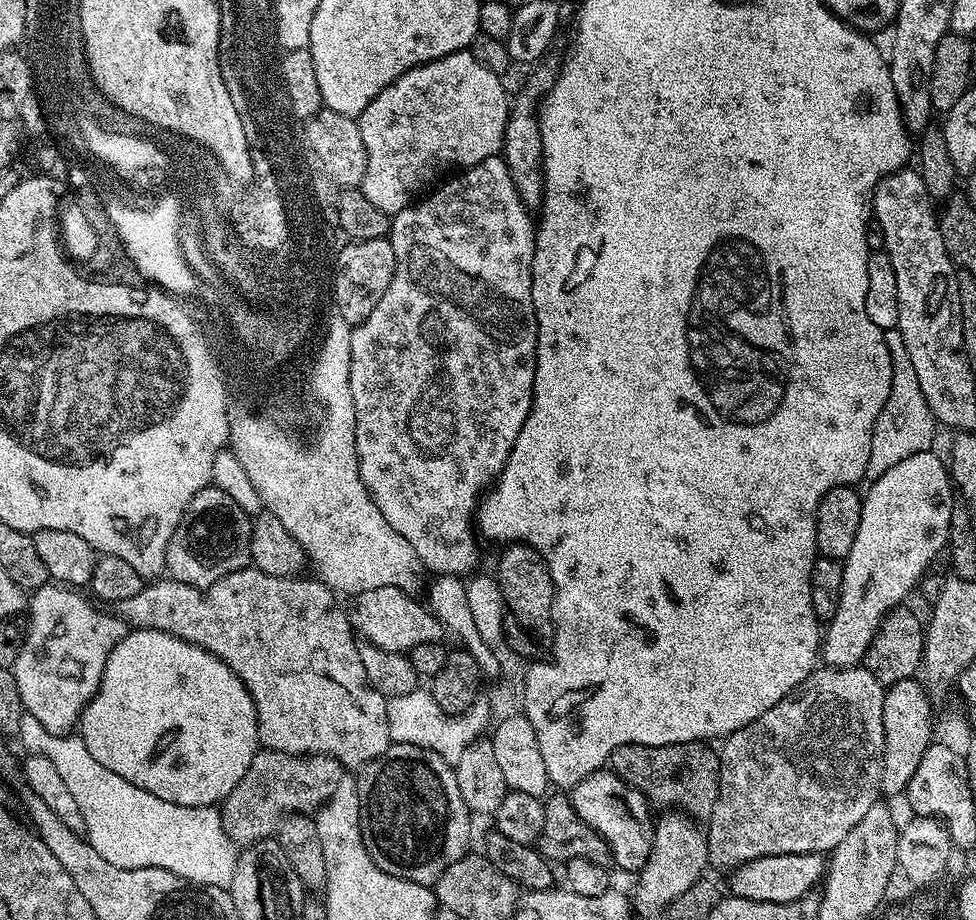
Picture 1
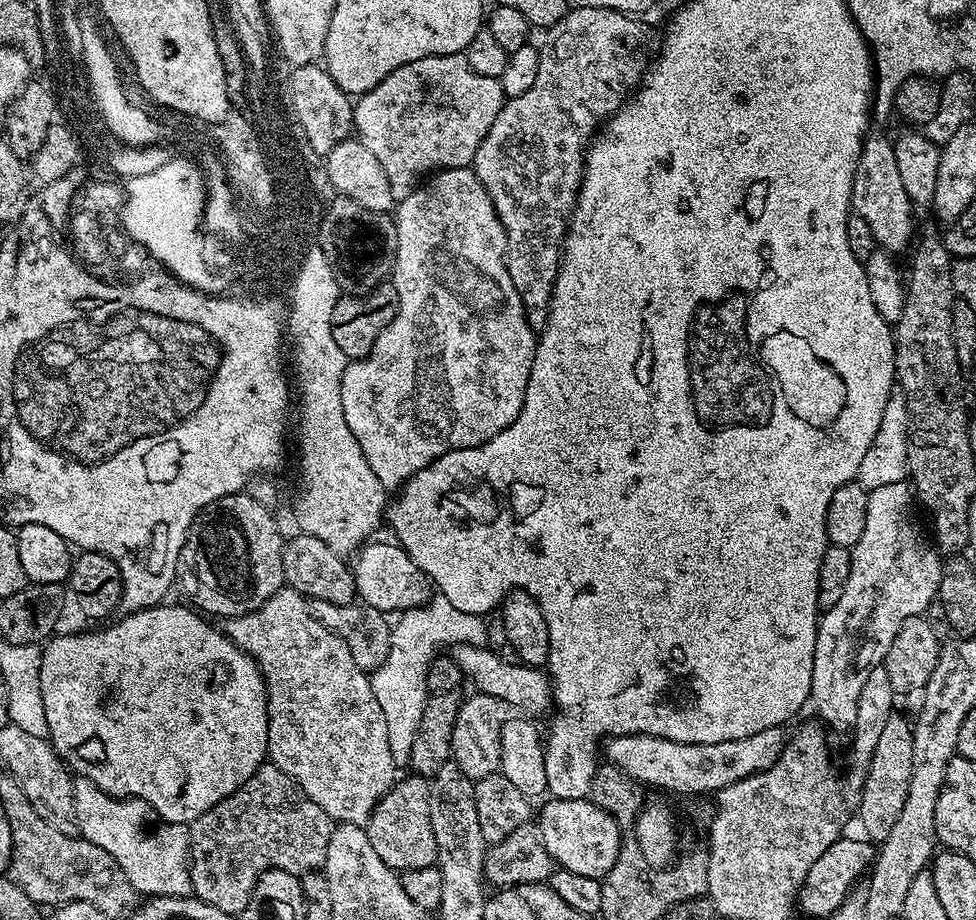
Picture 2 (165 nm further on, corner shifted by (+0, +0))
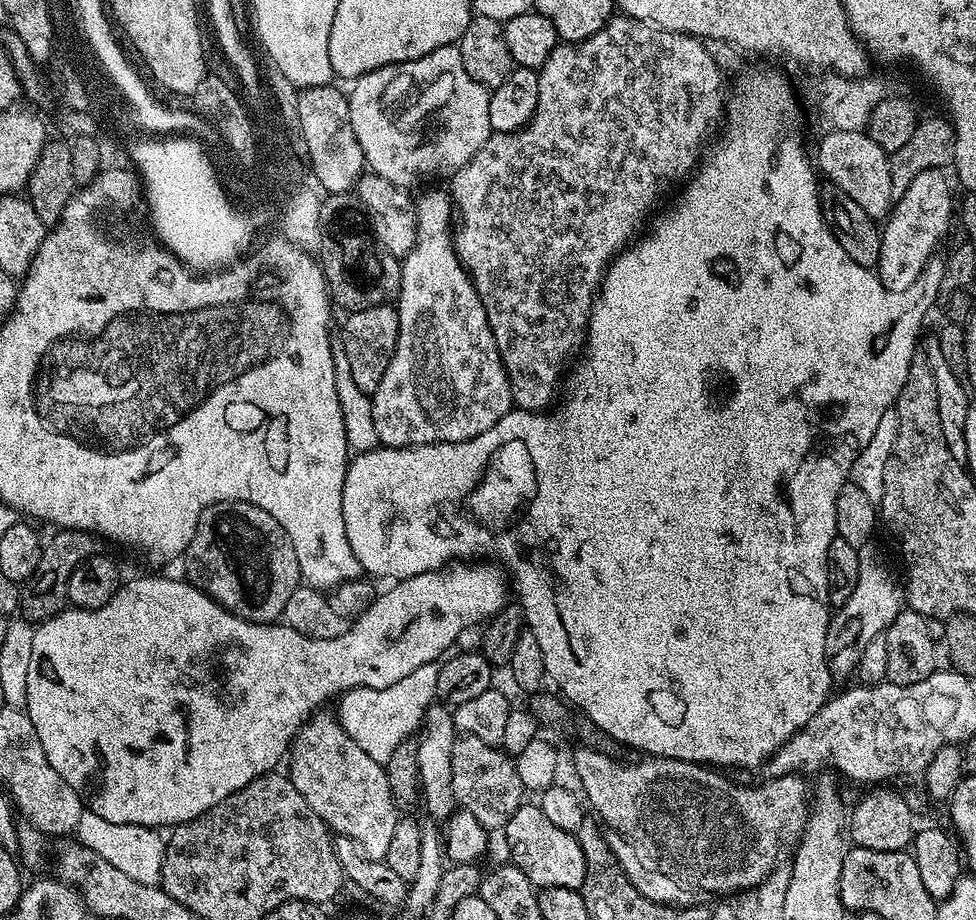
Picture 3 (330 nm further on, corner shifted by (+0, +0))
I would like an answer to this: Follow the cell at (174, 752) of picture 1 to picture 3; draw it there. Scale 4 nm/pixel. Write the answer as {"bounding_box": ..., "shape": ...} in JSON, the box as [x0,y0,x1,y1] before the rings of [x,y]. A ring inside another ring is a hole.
{"bounding_box":[24,562,510,830],"shape":[[[453,562],[444,565],[444,567],[434,570],[433,572],[423,572],[414,578],[406,578],[405,580],[395,581],[388,589],[381,591],[377,595],[376,601],[367,608],[361,616],[355,617],[349,623],[347,630],[342,634],[338,634],[338,638],[327,640],[326,638],[310,638],[306,634],[298,634],[298,630],[294,630],[288,624],[283,622],[273,622],[270,624],[259,624],[258,622],[250,622],[241,616],[235,616],[230,610],[226,610],[218,603],[217,600],[211,600],[200,588],[189,584],[187,579],[171,580],[168,576],[140,576],[137,580],[121,583],[119,590],[114,594],[114,598],[110,598],[110,602],[106,602],[106,606],[101,608],[73,608],[65,607],[63,612],[58,613],[54,618],[49,620],[41,620],[35,625],[36,633],[34,634],[34,647],[30,654],[30,666],[26,670],[26,702],[24,708],[28,713],[30,722],[34,722],[34,730],[38,730],[38,742],[42,742],[42,750],[46,750],[46,762],[50,762],[50,766],[54,766],[54,770],[58,770],[58,774],[62,774],[62,779],[69,786],[74,786],[74,790],[79,794],[80,799],[84,801],[87,811],[98,814],[98,818],[106,818],[106,822],[118,822],[119,824],[137,824],[138,826],[146,826],[157,830],[168,830],[178,824],[185,824],[194,818],[198,818],[202,814],[206,814],[206,810],[210,810],[214,806],[218,806],[218,802],[222,802],[222,798],[230,798],[230,794],[234,794],[238,790],[245,788],[250,782],[254,782],[254,778],[265,776],[266,773],[279,769],[281,766],[280,759],[289,755],[292,747],[292,741],[295,740],[300,728],[303,724],[308,723],[309,718],[316,715],[317,711],[325,707],[327,700],[335,701],[337,698],[349,692],[352,688],[385,688],[386,686],[394,686],[394,682],[402,682],[402,678],[406,678],[410,674],[414,674],[414,670],[418,670],[418,666],[426,666],[427,664],[435,664],[449,651],[448,647],[467,630],[471,624],[483,625],[500,613],[506,601],[509,599],[510,592],[506,587],[506,573],[499,563],[496,562]]]}

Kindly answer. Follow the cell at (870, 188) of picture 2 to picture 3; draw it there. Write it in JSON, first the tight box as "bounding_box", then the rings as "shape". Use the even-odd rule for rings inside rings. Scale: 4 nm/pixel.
{"bounding_box":[814,130,894,221],"shape":[[[828,130],[823,135],[820,149],[814,152],[814,160],[823,179],[829,184],[838,186],[847,197],[854,198],[872,220],[883,221],[891,212],[894,203],[889,153],[884,152],[882,146],[878,146],[878,142],[874,142],[874,138],[868,136],[867,131]]]}

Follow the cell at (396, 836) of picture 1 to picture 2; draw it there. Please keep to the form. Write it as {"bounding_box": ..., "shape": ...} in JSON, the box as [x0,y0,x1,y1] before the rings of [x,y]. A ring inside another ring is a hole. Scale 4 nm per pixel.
{"bounding_box":[366,774,438,873],"shape":[[[408,774],[405,780],[397,779],[391,790],[374,806],[366,831],[378,858],[382,858],[386,866],[395,868],[397,873],[433,867],[438,857],[434,826],[430,820],[429,781],[415,774]]]}

